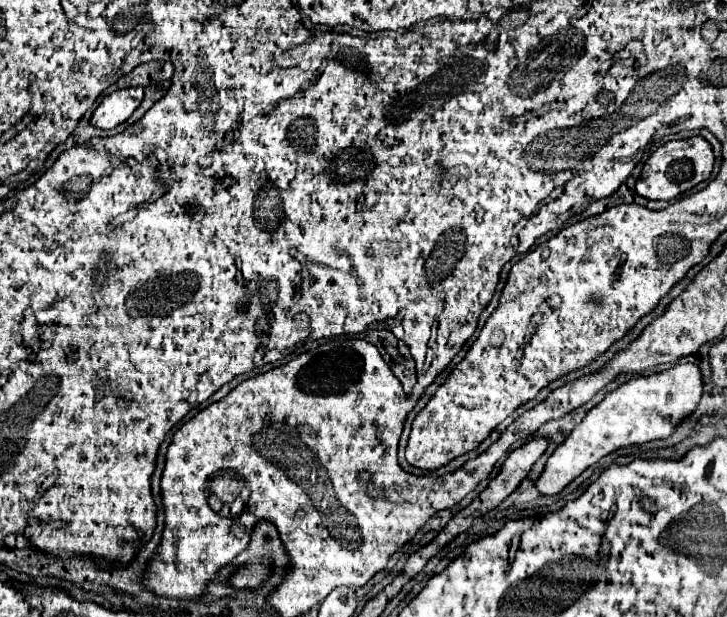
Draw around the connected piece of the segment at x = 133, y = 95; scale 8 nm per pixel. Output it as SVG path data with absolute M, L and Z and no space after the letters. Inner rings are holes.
M129 87L115 91L99 103L89 123L99 129L113 129L131 117L131 113L139 107L141 99L143 99L143 87Z

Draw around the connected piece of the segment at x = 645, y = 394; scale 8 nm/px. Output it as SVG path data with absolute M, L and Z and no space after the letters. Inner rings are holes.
M683 363L673 369L653 373L647 377L635 377L621 387L609 391L605 399L595 405L585 419L575 425L569 437L547 459L541 477L535 487L541 495L557 495L567 483L581 475L589 465L609 455L619 447L647 443L653 439L667 439L673 427L697 409L703 393L703 377L697 363Z

